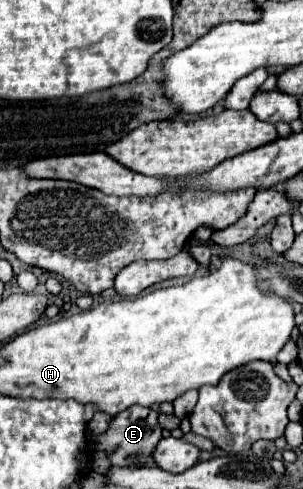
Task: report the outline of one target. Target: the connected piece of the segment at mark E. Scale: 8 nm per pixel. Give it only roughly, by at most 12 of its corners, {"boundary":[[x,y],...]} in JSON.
{"boundary":[[131,405],[95,437],[113,467],[139,469],[161,441],[159,413]]}

